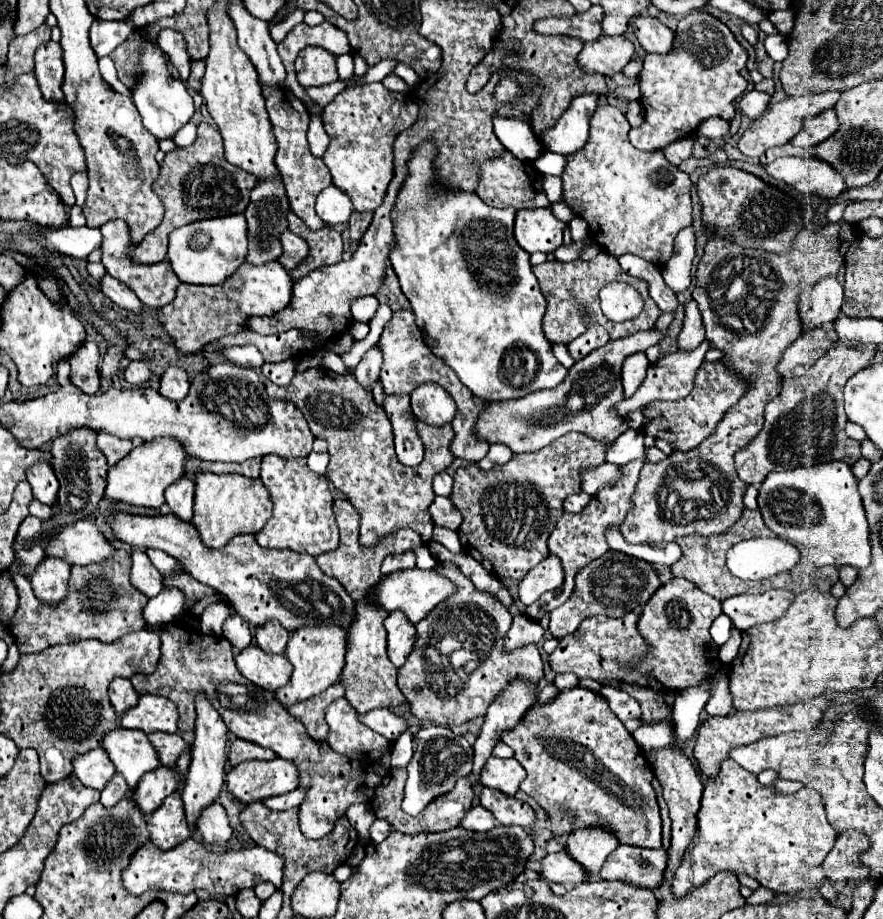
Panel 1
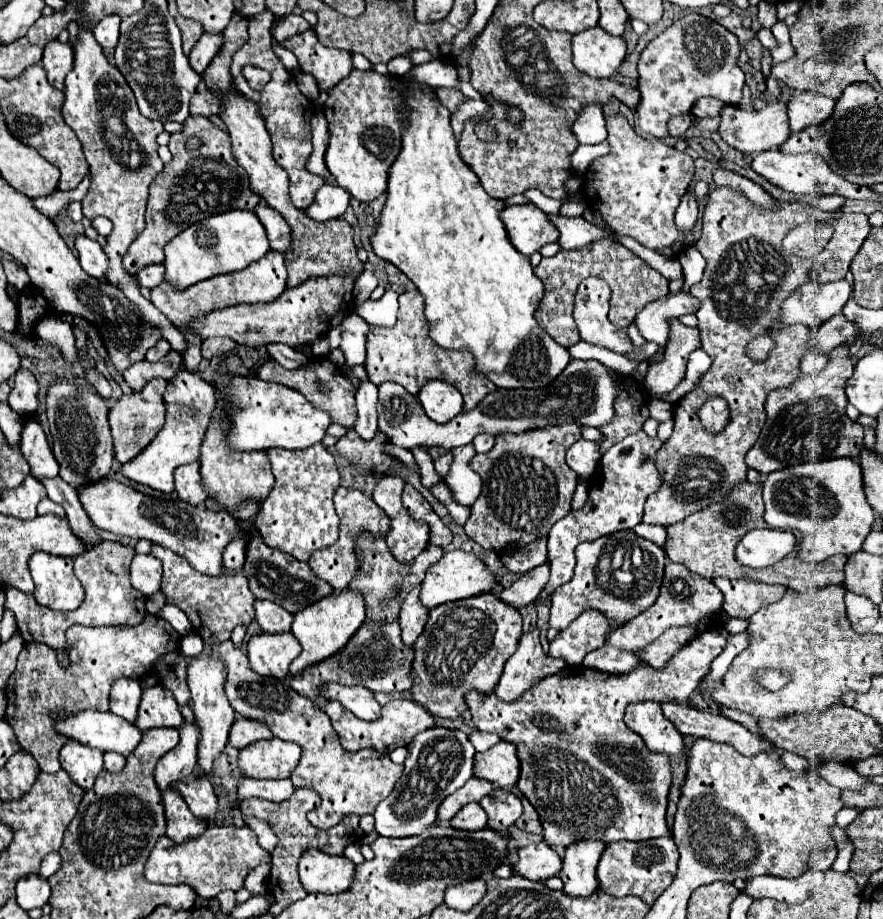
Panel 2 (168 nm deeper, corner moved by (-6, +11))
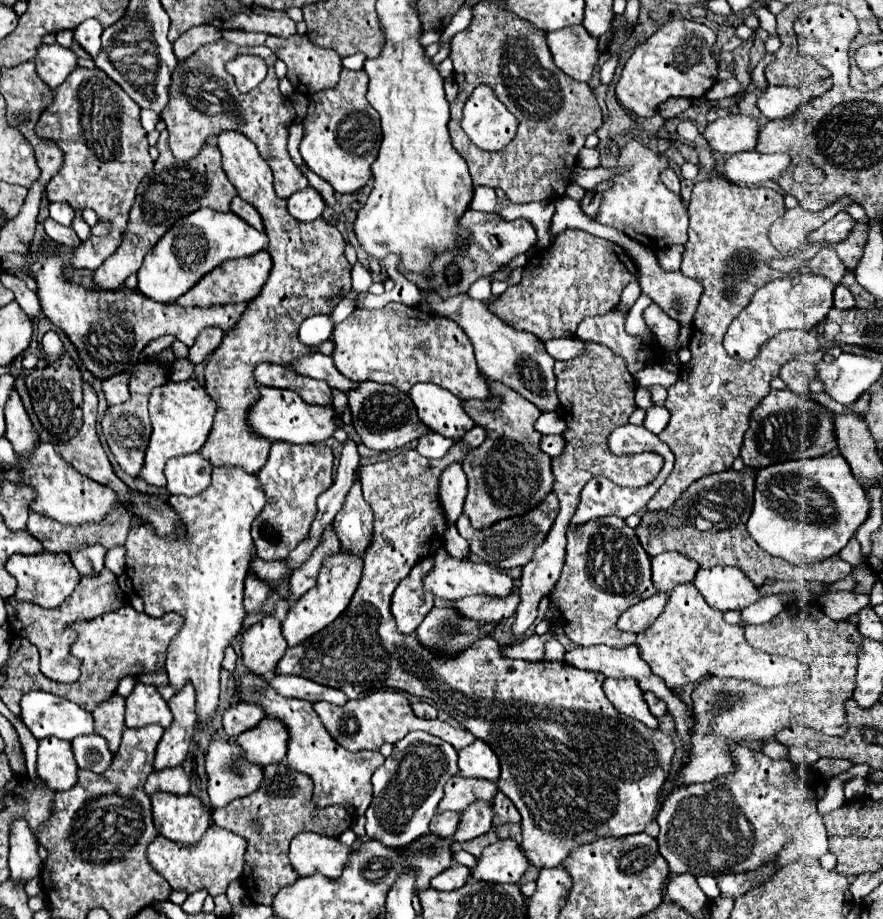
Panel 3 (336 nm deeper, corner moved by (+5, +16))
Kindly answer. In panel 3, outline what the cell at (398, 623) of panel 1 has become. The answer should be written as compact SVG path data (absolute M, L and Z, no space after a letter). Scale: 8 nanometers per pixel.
M431 556L421 560L411 570L411 574L401 580L401 584L397 586L397 590L393 594L391 612L397 620L399 632L403 632L403 634L413 634L433 608L435 596L431 592L425 592L425 588L421 584L421 580L423 580L425 572L429 572L429 568L433 568Z

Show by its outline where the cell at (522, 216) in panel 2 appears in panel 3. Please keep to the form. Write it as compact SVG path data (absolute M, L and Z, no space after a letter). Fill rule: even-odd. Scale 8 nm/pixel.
M465 212L465 216L461 216L461 226L469 228L469 232L473 232L473 236L469 238L469 248L465 248L467 252L443 252L441 256L437 256L437 260L433 260L433 280L425 280L425 276L413 276L413 272L401 272L407 280L411 280L413 284L421 288L429 288L429 284L433 284L433 288L437 288L437 292L441 292L441 296L457 296L457 292L467 292L467 288L481 276L493 276L493 272L497 272L501 266L509 264L515 256L529 252L535 244L537 244L537 232L535 228L529 224L529 220L517 218L511 222L505 222L503 218L499 218L497 214L485 214L485 212ZM451 258L465 258L465 260L451 260ZM449 262L455 262L461 270L461 282L457 286L449 286L449 282L445 280L445 268Z

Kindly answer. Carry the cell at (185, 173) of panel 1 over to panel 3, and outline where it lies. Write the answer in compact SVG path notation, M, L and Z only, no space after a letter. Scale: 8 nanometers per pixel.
M167 130L161 132L159 142L157 142L159 158L155 160L155 168L149 176L143 178L143 182L137 188L137 198L135 204L129 212L129 222L127 230L123 232L121 246L93 272L93 282L101 290L119 290L125 280L135 274L141 264L145 254L157 244L157 240L183 216L189 212L195 212L199 208L211 208L217 212L229 212L229 204L233 196L237 196L237 190L225 176L221 168L221 154L215 146L205 146L201 154L189 162L179 162L173 158L167 142Z

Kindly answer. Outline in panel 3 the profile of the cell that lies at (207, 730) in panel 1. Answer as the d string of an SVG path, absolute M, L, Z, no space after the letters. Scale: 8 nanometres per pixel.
M213 468L213 482L197 496L169 496L169 506L179 516L179 526L173 536L159 536L151 524L135 524L129 530L125 542L125 574L133 582L133 590L143 598L144 611L149 616L161 617L167 612L179 612L185 618L181 632L171 640L167 648L167 674L169 684L181 690L185 682L193 682L197 692L197 714L205 722L219 702L219 672L225 648L233 642L245 616L243 608L243 580L249 572L249 560L253 556L251 522L261 514L267 500L257 474L249 474L243 468Z

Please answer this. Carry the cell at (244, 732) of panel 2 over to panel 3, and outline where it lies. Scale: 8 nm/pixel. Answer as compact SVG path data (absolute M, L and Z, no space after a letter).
M235 702L223 714L225 734L229 738L235 738L245 730L255 728L263 720L263 716L265 716L265 710L261 706L249 704L249 702Z

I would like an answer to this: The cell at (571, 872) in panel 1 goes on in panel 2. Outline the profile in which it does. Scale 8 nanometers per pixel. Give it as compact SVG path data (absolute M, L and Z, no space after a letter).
M532 843L518 849L518 863L514 871L526 879L544 881L560 873L562 857L548 843Z

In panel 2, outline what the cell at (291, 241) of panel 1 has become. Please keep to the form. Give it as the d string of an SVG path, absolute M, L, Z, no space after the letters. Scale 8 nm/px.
M264 201L258 203L258 207L254 209L254 213L258 215L258 219L262 221L262 225L264 225L266 233L268 233L270 247L274 251L286 253L290 249L290 245L292 245L292 229L288 229L284 217L280 217L280 213L276 213Z

